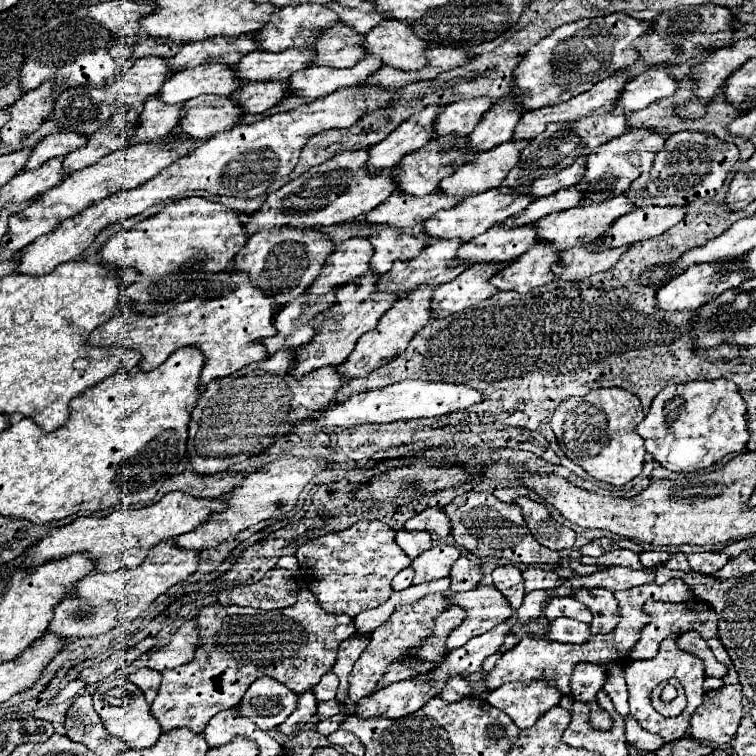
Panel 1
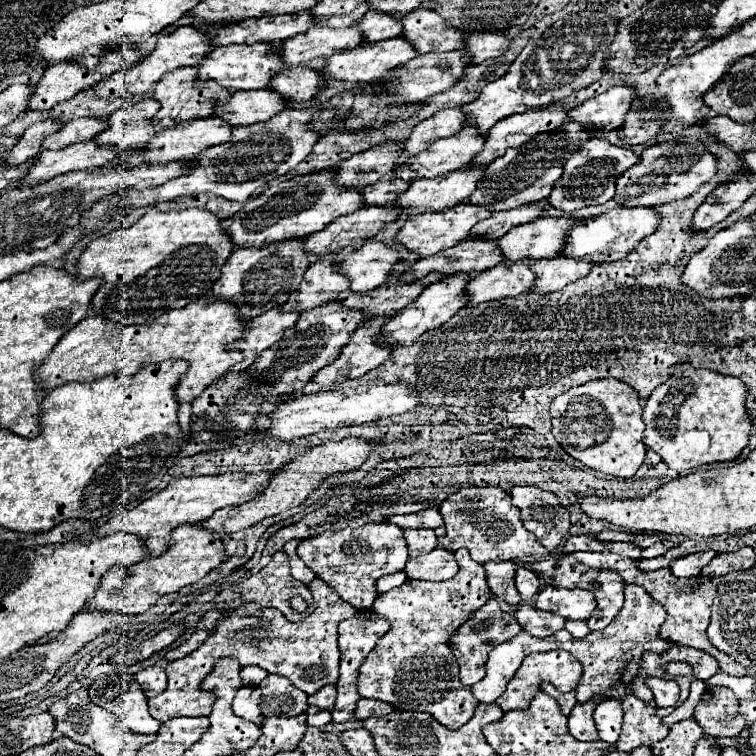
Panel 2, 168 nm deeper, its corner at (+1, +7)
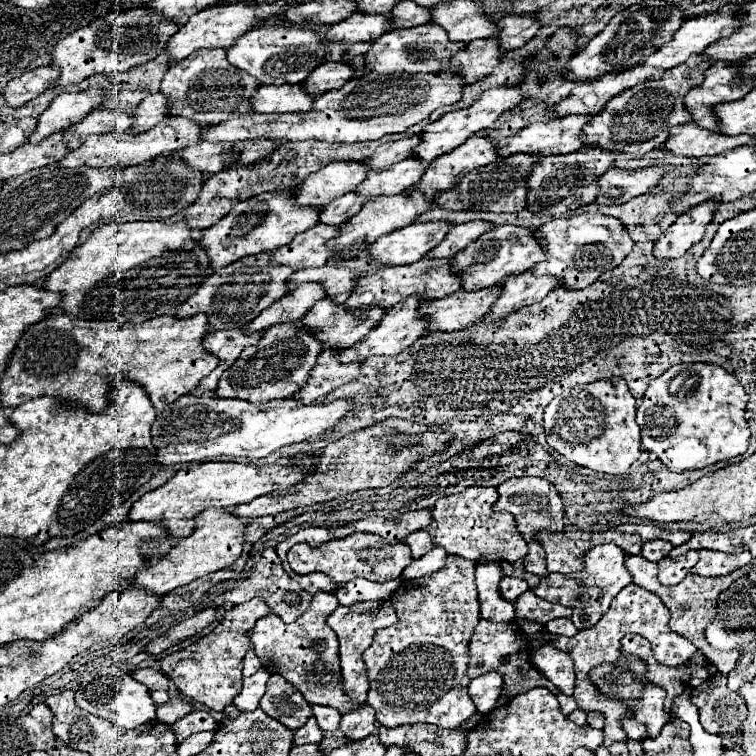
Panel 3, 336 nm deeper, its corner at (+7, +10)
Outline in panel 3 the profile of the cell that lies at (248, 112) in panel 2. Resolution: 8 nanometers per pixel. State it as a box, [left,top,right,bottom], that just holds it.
[251,84,313,114]

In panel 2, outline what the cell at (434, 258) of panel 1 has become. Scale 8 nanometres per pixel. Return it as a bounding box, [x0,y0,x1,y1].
[343,273,441,319]

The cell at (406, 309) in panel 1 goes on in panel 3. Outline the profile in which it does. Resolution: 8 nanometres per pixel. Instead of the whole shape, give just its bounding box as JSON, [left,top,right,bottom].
[293,348,361,404]

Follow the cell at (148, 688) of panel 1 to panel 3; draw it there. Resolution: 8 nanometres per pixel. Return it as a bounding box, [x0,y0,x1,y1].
[133,668,169,704]

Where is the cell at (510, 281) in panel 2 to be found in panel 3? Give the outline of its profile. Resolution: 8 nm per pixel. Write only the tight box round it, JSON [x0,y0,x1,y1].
[421,284,501,332]

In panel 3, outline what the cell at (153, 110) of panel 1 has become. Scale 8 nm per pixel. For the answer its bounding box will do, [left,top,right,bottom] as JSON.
[161,50,259,124]

